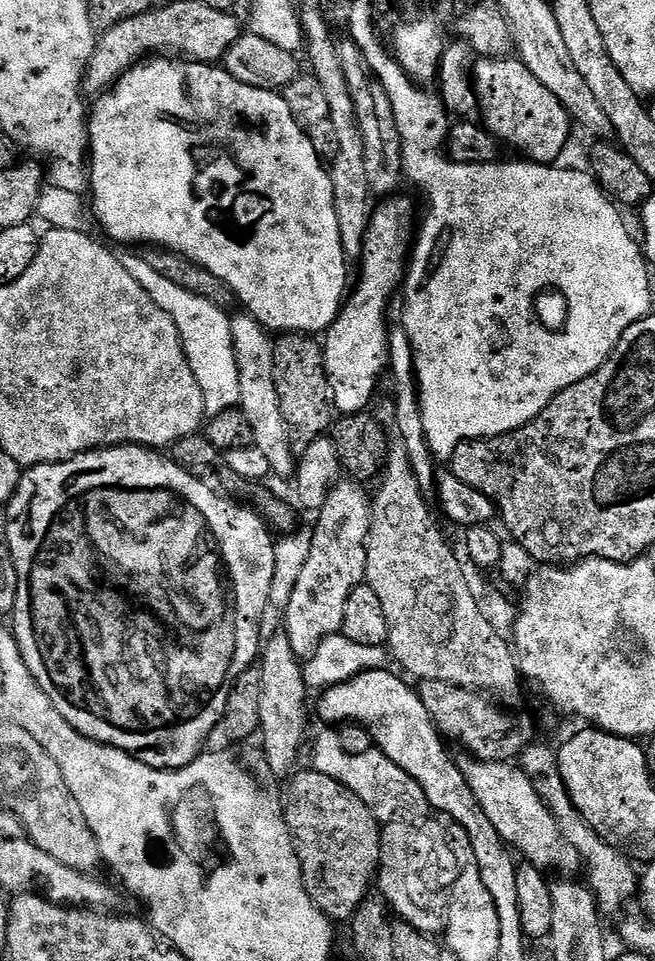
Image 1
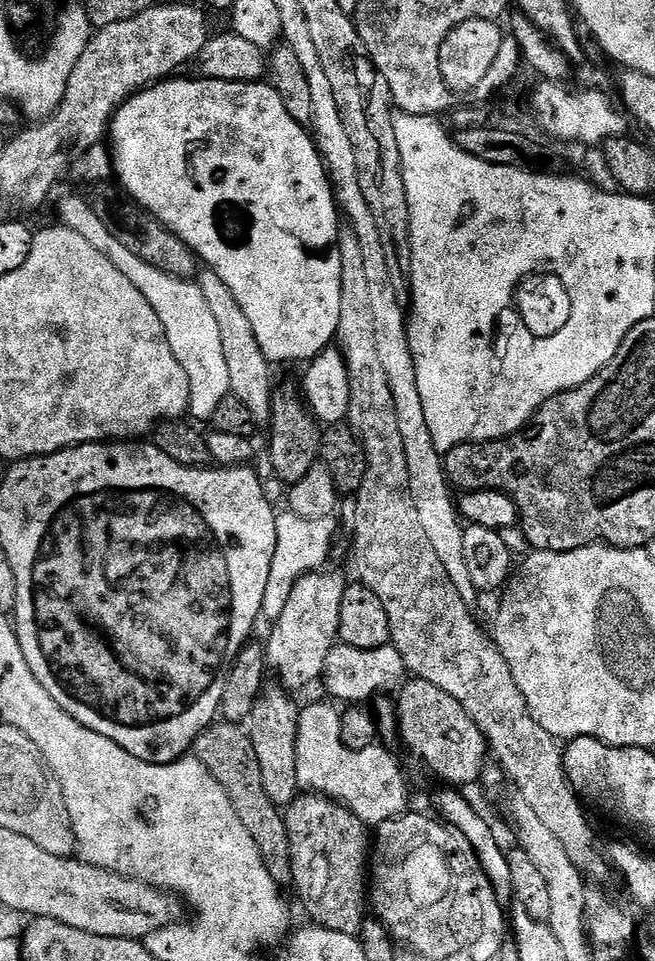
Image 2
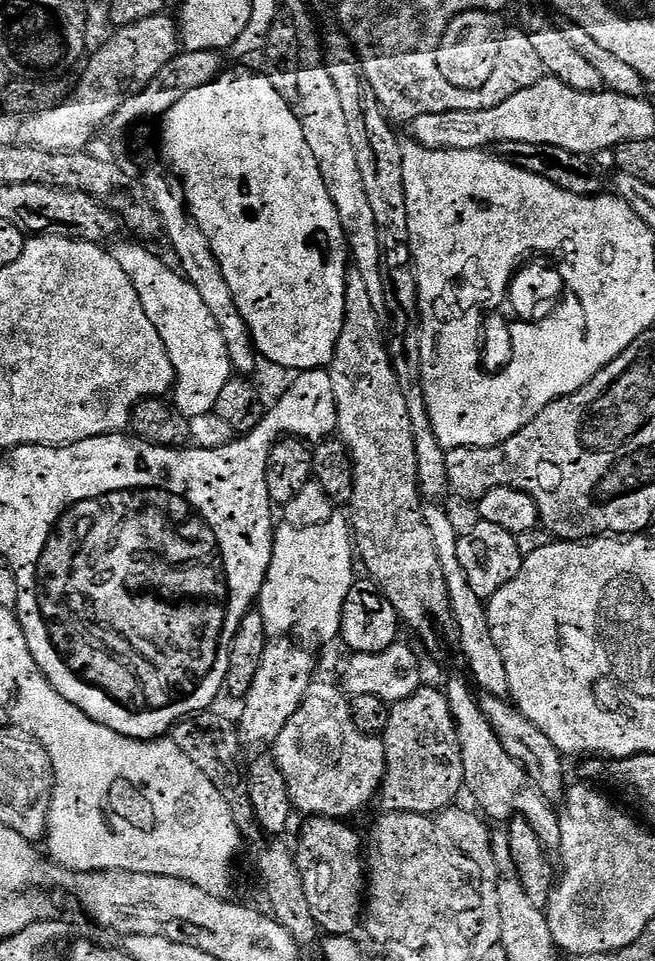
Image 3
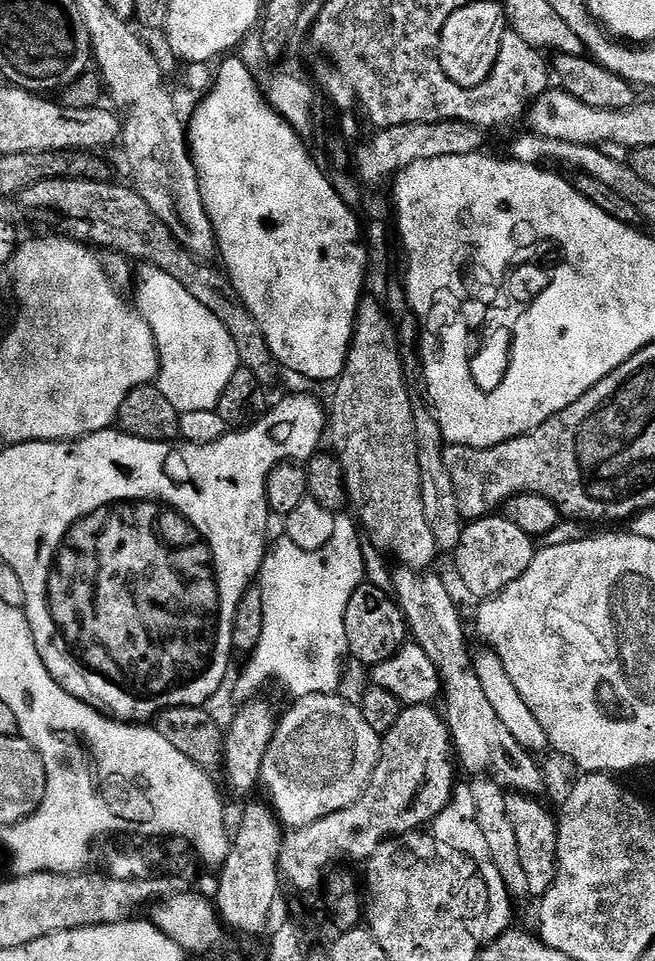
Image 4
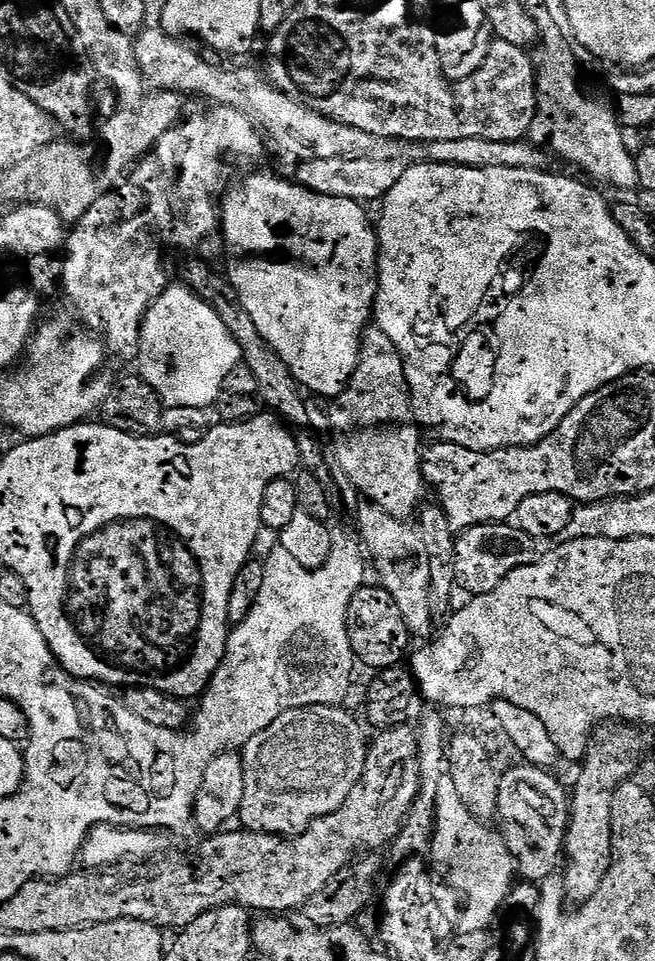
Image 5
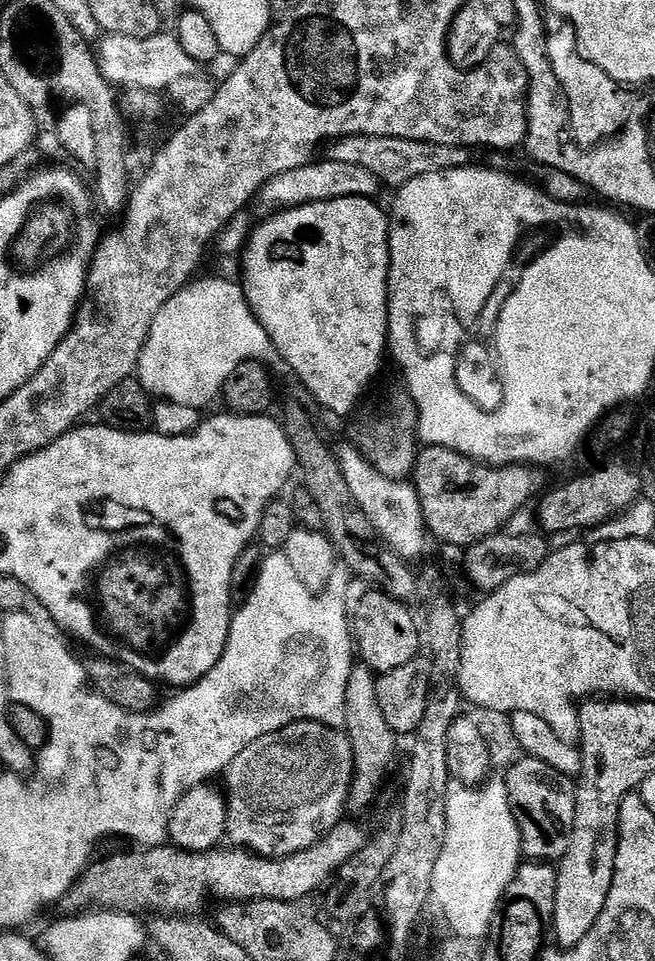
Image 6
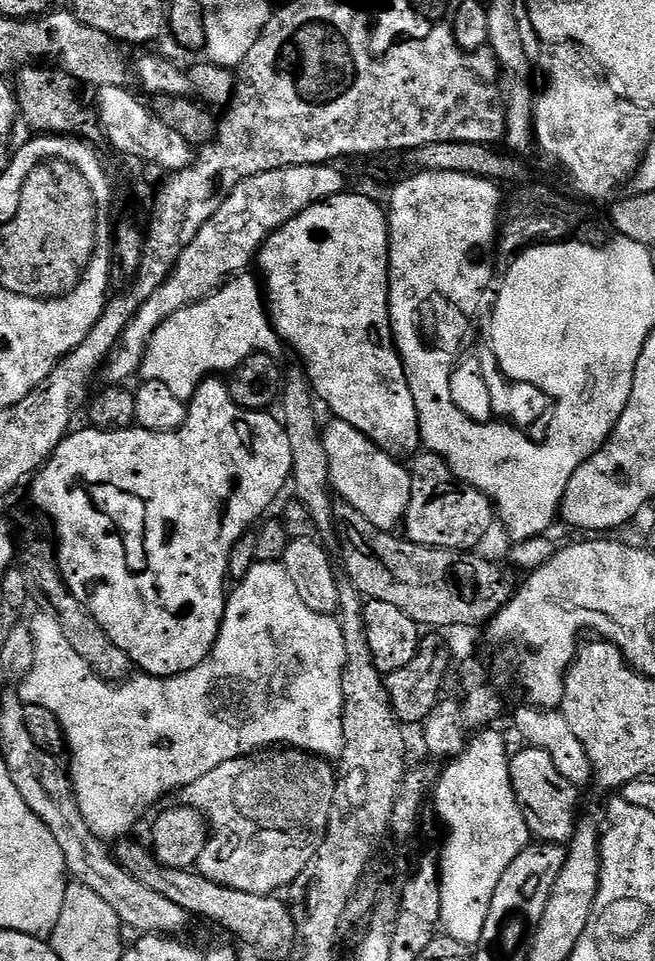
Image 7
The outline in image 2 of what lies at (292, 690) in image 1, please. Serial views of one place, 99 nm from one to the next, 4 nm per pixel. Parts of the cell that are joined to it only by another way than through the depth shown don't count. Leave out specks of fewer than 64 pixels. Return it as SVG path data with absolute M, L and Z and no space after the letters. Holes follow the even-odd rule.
M274 682L265 685L256 701L248 728L266 794L279 808L288 807L296 799L300 788L297 782L297 736L301 707L291 698L281 685Z

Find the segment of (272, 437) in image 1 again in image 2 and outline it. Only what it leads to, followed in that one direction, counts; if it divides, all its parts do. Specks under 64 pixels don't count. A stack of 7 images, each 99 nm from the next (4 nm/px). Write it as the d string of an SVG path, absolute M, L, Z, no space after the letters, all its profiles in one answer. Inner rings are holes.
M209 267L199 273L198 283L202 298L206 298L206 306L210 306L218 321L218 334L222 334L222 354L230 369L231 395L237 396L246 406L246 410L254 414L257 425L267 425L272 418L273 365L266 354L262 354L262 346L258 346L258 338L254 335L254 326L250 326L250 321L246 319L242 306L238 306L238 298L234 298L230 286L226 286L226 282L222 282L222 278L218 278L218 274L214 274L214 270Z

